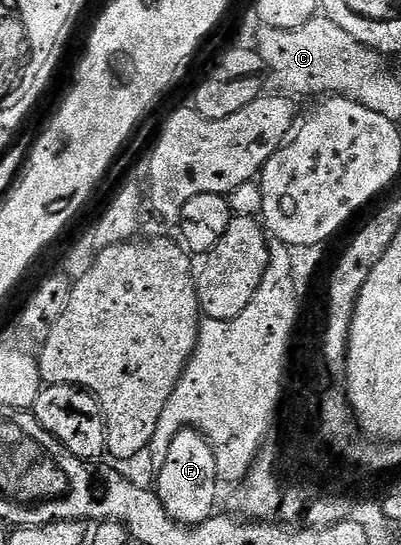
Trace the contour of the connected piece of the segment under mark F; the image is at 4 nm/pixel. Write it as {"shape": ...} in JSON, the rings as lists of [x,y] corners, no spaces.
{"shape":[[[181,430],[165,450],[165,462],[157,470],[155,493],[167,508],[167,516],[185,526],[197,526],[214,517],[219,479],[215,468],[215,452],[198,430]]]}

